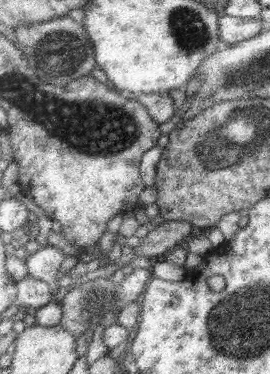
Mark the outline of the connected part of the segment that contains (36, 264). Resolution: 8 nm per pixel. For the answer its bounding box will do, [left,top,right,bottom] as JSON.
[24,246,66,301]

